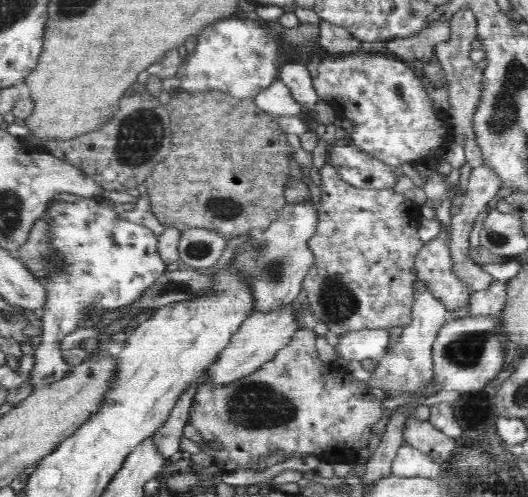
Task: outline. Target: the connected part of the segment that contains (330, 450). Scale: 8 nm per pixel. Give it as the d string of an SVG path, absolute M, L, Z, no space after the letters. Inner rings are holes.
M299 329L272 360L263 364L251 376L239 378L231 384L212 384L206 380L194 396L189 425L199 430L201 437L209 442L219 442L221 449L208 448L210 456L223 473L237 469L260 471L271 468L276 463L285 462L297 456L297 452L312 453L324 462L356 463L358 452L368 446L371 427L385 413L382 400L376 400L367 391L367 384L355 379L351 373L337 369L335 365L324 364L317 353L317 333L309 329ZM275 449L284 450L284 455L268 455Z

